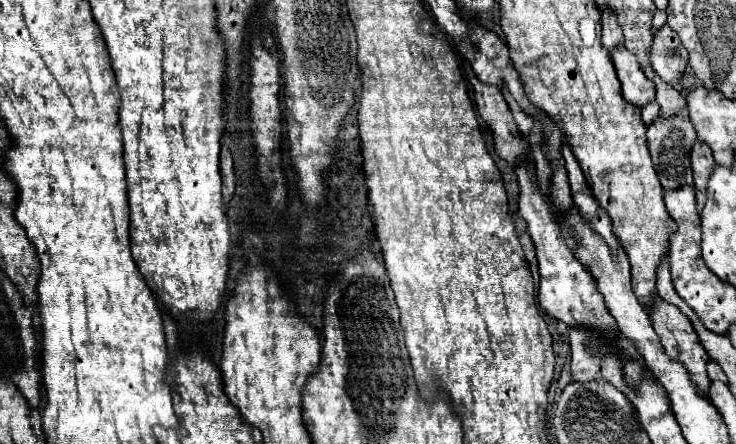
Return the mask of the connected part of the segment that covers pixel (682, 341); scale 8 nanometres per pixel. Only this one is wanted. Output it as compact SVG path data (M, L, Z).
M653 294L653 304L647 308L647 312L649 312L649 318L653 322L653 328L659 334L661 344L665 346L665 350L671 352L673 358L681 360L685 364L685 368L689 368L689 372L693 376L693 382L701 388L701 396L707 398L707 392L709 392L709 376L705 372L705 364L709 362L709 356L705 356L705 350L701 348L701 342L699 342L699 338L697 338L697 334L693 330L691 320L685 314L681 314L681 310L677 306L661 300L661 296L657 296L657 294Z

